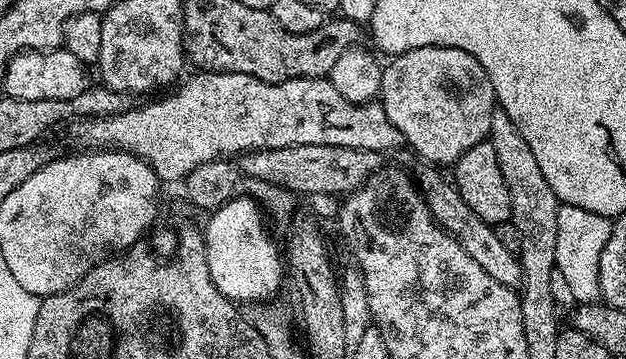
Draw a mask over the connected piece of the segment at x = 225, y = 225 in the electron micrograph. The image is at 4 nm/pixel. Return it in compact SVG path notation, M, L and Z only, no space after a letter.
M244 197L230 198L229 202L208 215L209 223L203 226L211 280L223 296L235 303L261 302L271 297L280 288L281 278L283 282L287 274L278 243L276 246L272 236L265 231L262 207L252 197Z

